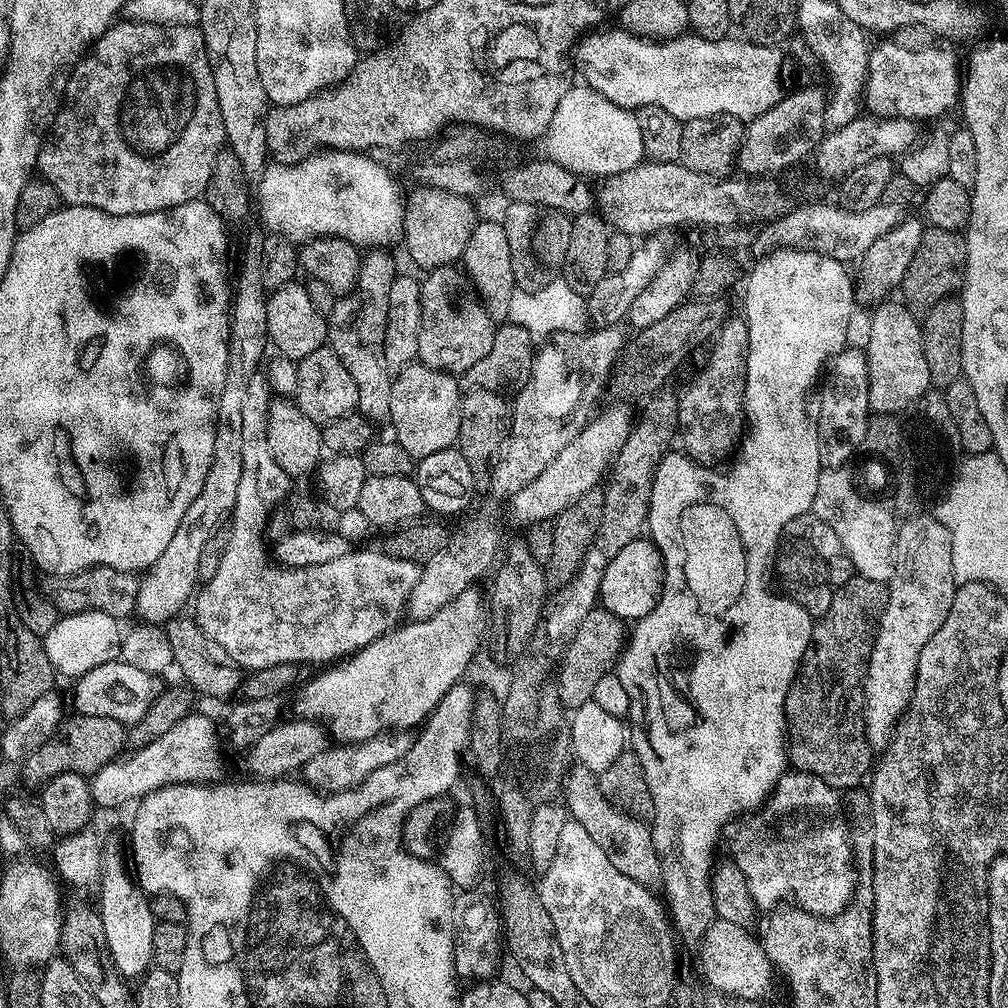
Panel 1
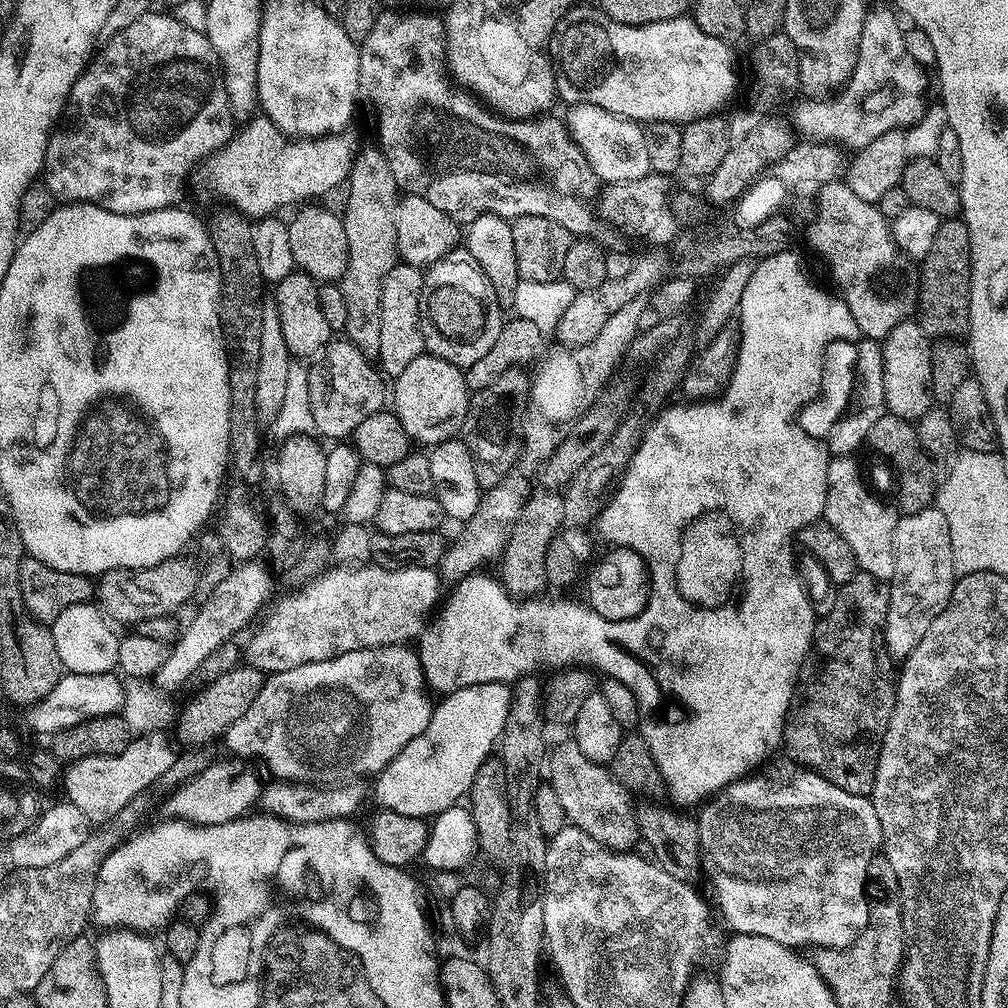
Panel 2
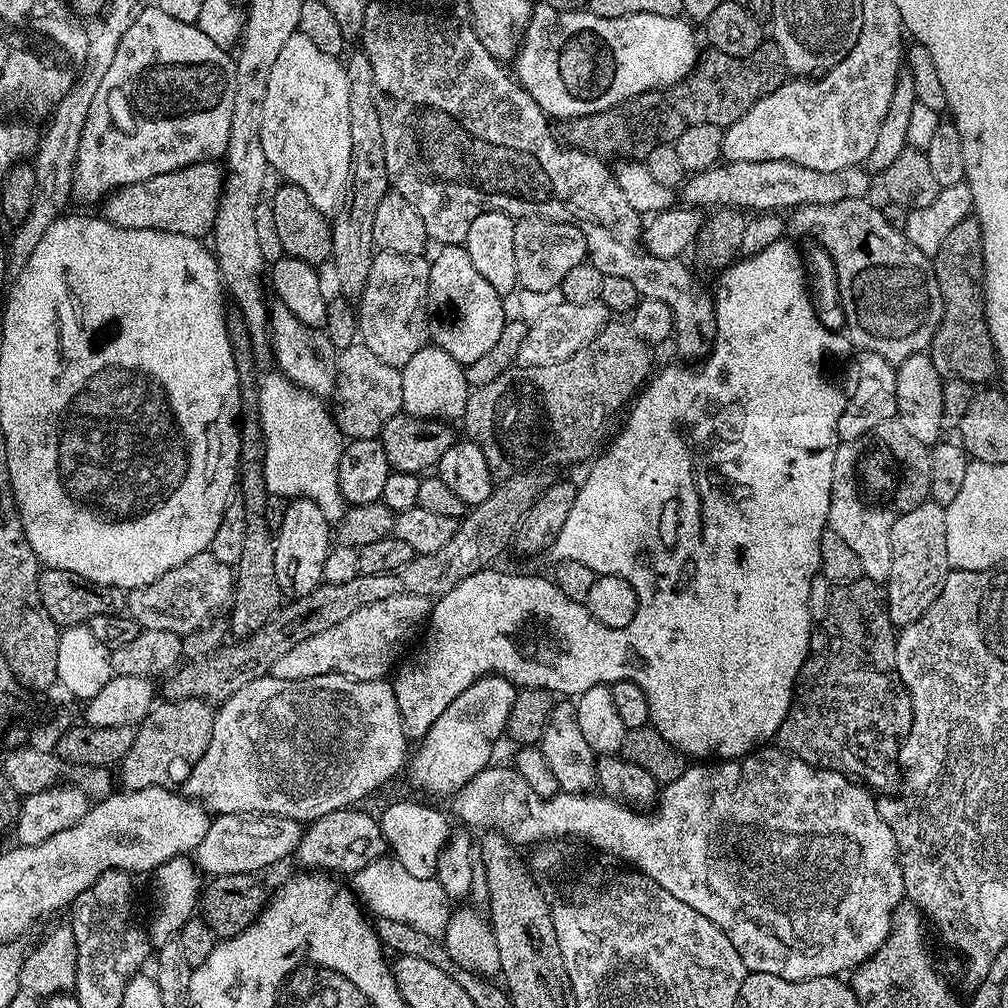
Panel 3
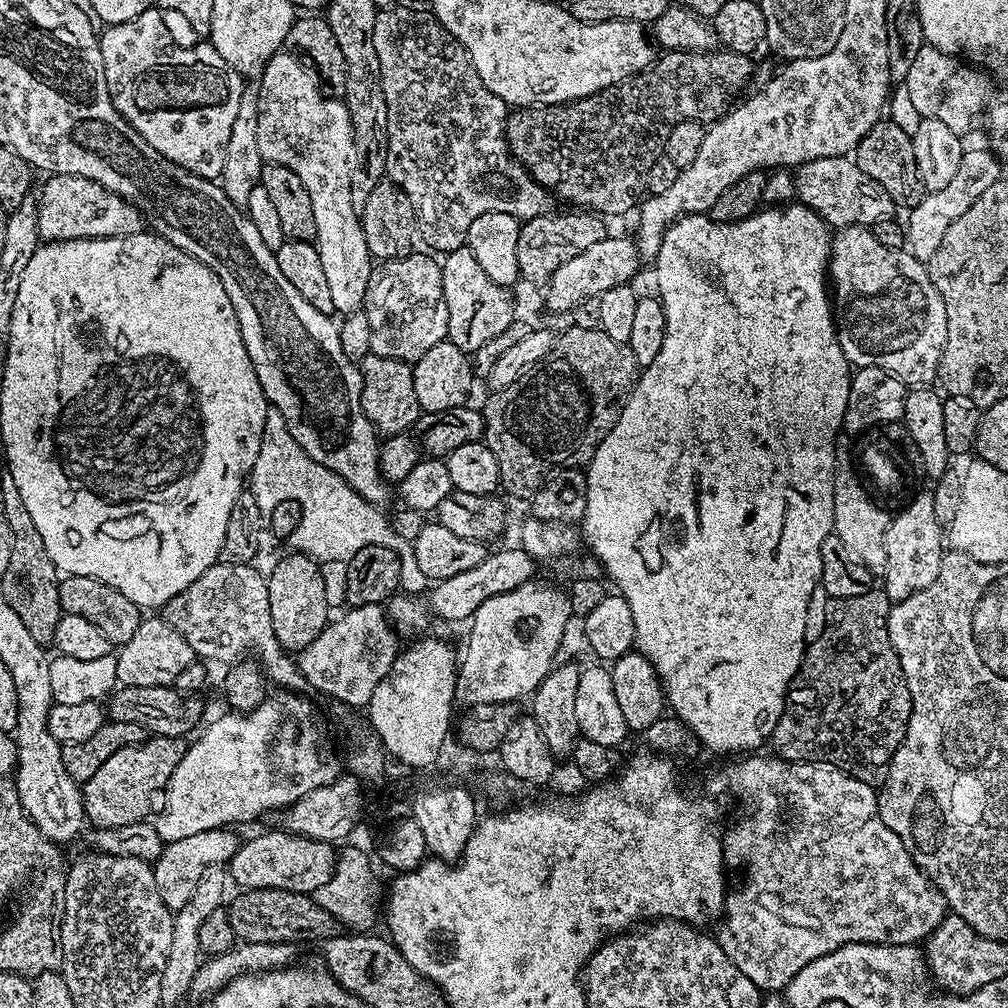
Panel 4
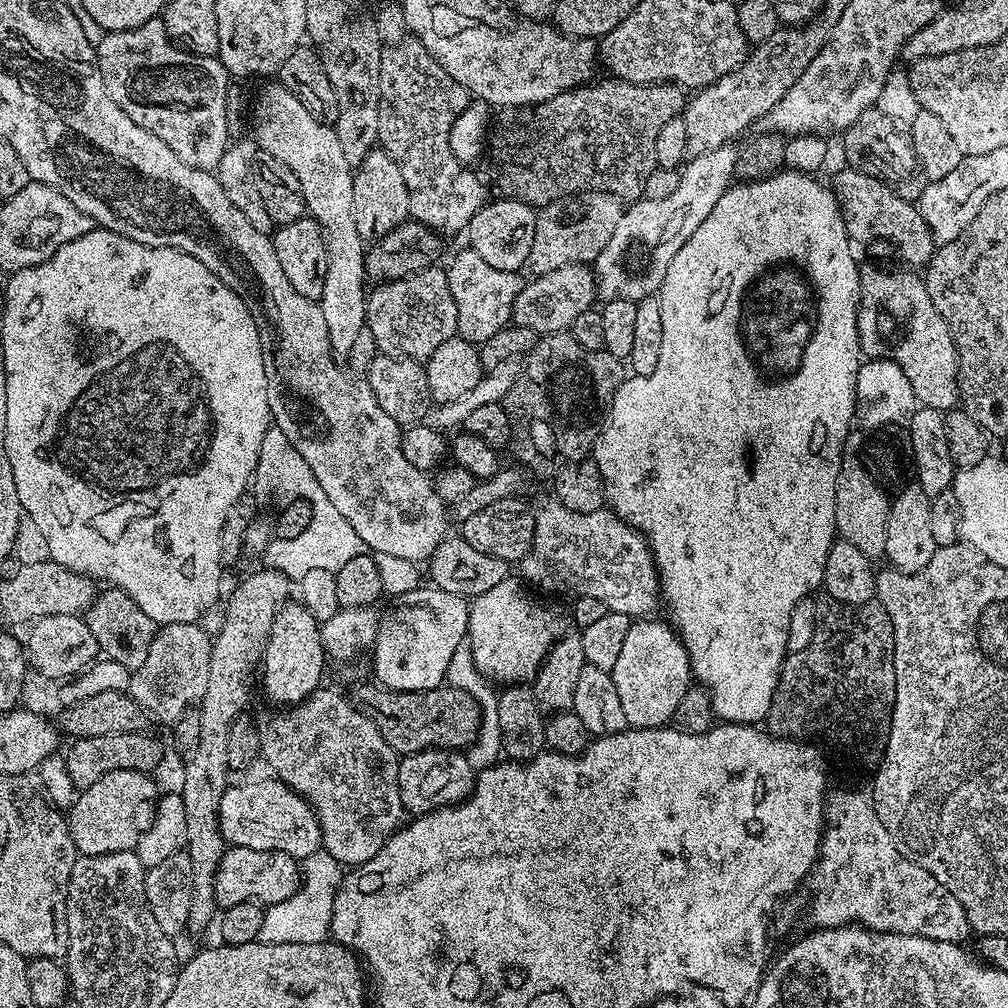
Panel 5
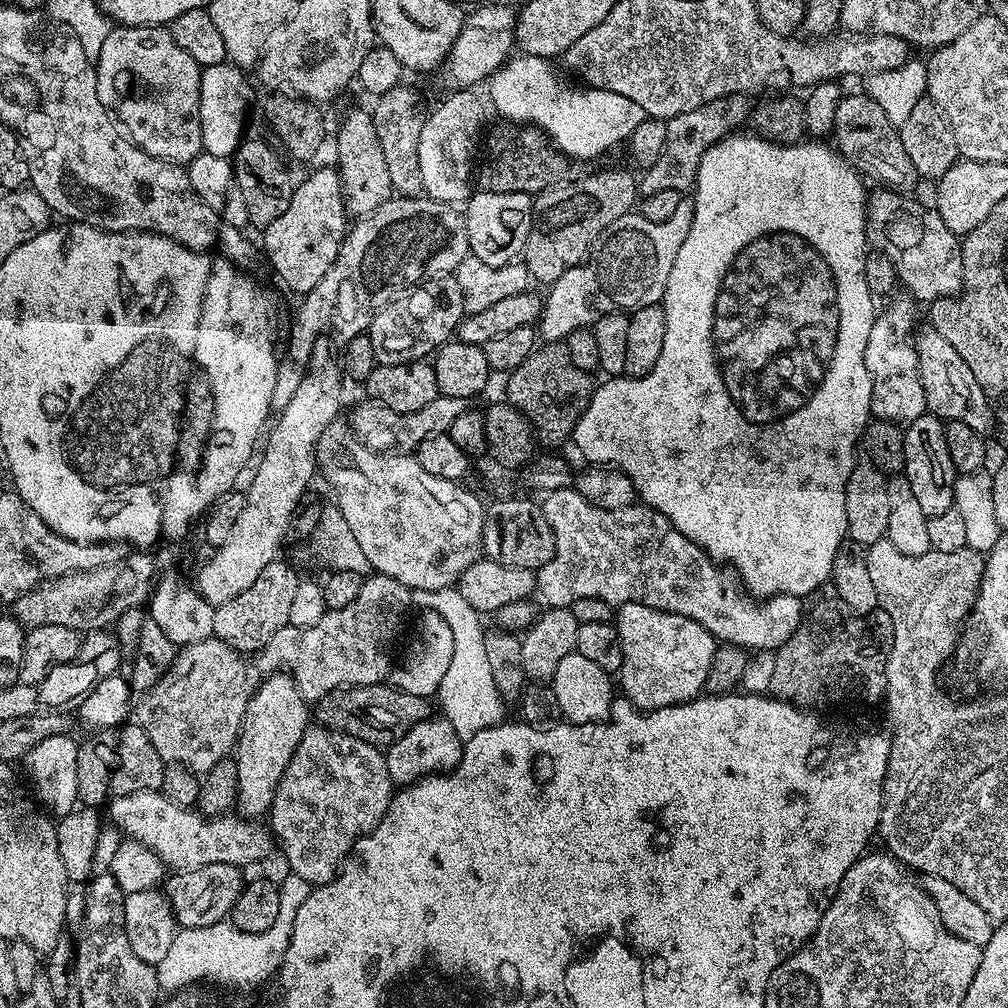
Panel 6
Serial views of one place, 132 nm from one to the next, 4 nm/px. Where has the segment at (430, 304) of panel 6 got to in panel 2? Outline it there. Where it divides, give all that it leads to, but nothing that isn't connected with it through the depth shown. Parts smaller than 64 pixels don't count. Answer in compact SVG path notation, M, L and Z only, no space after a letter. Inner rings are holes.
M397 262L382 278L382 326L378 337L378 367L385 377L395 378L414 362L414 358L425 355L424 335L420 329L420 295L423 293L425 273L413 264Z

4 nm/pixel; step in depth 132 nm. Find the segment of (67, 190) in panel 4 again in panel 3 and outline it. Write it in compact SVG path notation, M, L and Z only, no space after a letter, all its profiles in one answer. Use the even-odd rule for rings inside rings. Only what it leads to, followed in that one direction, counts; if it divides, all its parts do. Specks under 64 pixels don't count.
M210 160L179 168L170 174L158 174L154 178L146 178L146 182L134 182L125 188L117 188L103 201L102 216L114 226L130 230L162 230L170 234L204 238L213 231L225 177L225 169Z

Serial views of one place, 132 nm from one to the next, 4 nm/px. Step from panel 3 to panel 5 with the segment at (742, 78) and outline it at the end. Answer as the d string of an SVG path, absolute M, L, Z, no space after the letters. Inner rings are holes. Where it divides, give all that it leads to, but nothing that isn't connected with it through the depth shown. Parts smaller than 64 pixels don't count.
M607 78L601 84L597 82L589 83L587 86L581 86L579 88L570 88L567 92L560 92L554 98L549 100L543 100L541 104L523 104L517 108L500 108L498 114L500 117L495 117L494 127L490 132L490 152L492 148L492 168L496 171L496 184L501 188L503 195L509 200L520 200L523 204L531 204L533 206L543 206L546 204L552 204L556 200L562 200L565 196L573 195L577 192L605 192L611 196L617 196L621 202L635 202L643 197L644 191L646 190L646 178L650 178L652 171L658 166L654 159L654 142L658 142L658 134L662 131L662 126L666 126L666 122L670 122L674 117L681 115L684 110L686 103L686 92L685 89L681 88L679 84L631 84L625 80L618 80L615 78Z

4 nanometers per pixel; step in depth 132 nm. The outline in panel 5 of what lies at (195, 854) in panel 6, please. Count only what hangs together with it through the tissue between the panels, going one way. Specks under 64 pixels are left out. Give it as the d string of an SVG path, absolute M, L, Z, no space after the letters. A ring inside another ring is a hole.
M275 778L256 780L253 784L233 783L222 794L220 803L220 832L224 835L225 845L246 850L270 850L296 857L303 862L310 854L321 851L320 824L316 820L316 812L300 795L285 787Z

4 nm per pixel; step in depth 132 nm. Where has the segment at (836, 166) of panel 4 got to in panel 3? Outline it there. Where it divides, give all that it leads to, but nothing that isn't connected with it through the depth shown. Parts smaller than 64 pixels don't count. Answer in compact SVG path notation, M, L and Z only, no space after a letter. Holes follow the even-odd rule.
M767 160L766 162L721 162L715 168L691 173L683 185L682 192L688 195L687 203L697 209L711 206L727 206L749 210L753 213L775 213L782 208L799 210L804 205L841 202L843 199L867 197L869 173L857 166L846 170L819 172L806 166L798 166L789 160Z

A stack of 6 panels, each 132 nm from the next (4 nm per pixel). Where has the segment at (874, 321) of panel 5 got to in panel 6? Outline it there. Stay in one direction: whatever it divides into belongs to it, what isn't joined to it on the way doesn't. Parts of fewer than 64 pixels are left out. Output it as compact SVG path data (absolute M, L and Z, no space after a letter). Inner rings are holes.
M925 327L921 336L914 340L918 354L918 370L922 378L922 390L926 394L926 409L931 415L947 422L966 422L975 432L988 434L993 431L994 420L990 415L990 405L982 386L978 386L978 378L974 378L970 366L962 362L962 354L942 338L932 327Z

